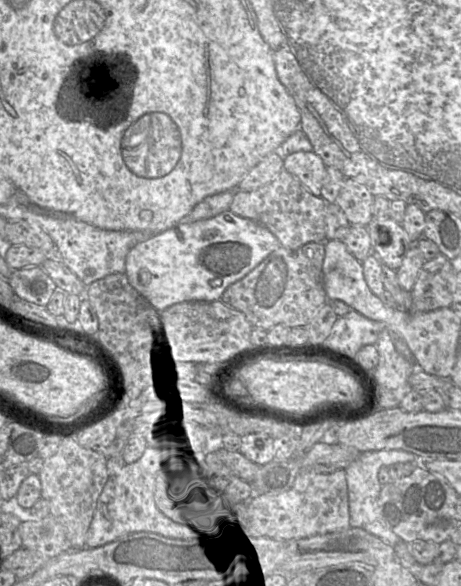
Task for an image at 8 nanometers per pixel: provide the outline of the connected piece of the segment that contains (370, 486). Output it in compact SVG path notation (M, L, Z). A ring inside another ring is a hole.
M380 450L361 453L358 458L344 468L347 482L350 527L362 528L392 547L399 543L399 537L392 532L386 522L378 515L378 497L383 486L378 479L378 473L382 467L396 463L412 463L423 468L423 466L426 466L425 462L429 461L423 461L418 456L402 450Z

